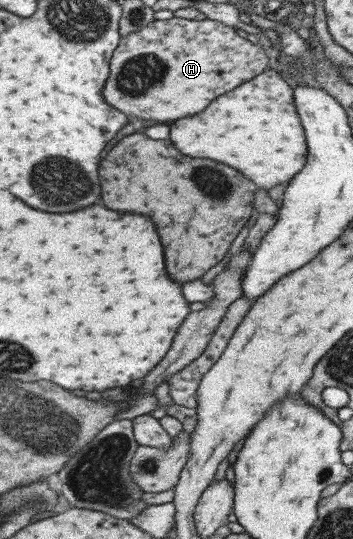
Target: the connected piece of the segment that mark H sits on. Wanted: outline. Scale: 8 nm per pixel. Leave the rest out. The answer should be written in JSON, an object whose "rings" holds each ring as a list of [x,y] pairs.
{"rings":[[[173,17],[169,20],[154,20],[137,28],[137,31],[120,37],[109,61],[109,79],[101,89],[101,97],[113,109],[135,115],[139,119],[153,121],[175,121],[199,113],[217,95],[237,87],[245,80],[257,77],[267,67],[267,55],[259,44],[253,44],[239,37],[232,27],[205,19],[194,21]]]}

